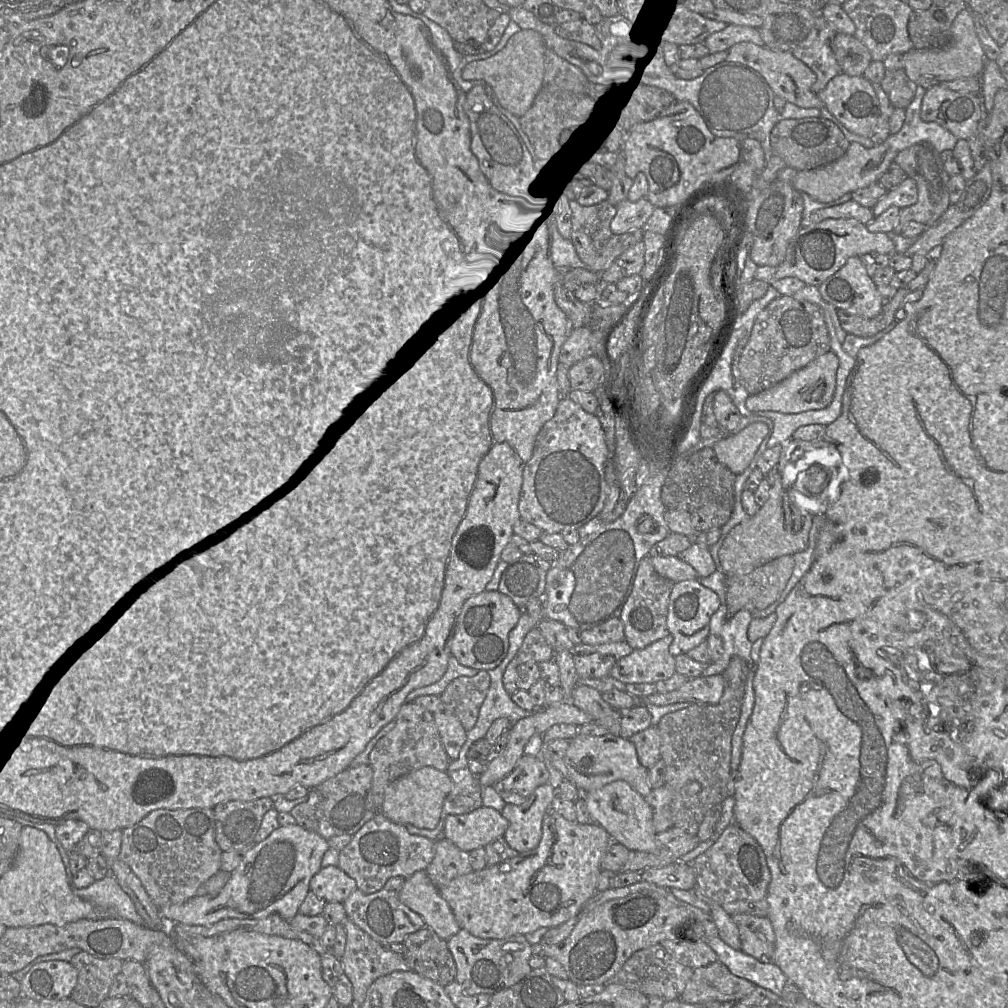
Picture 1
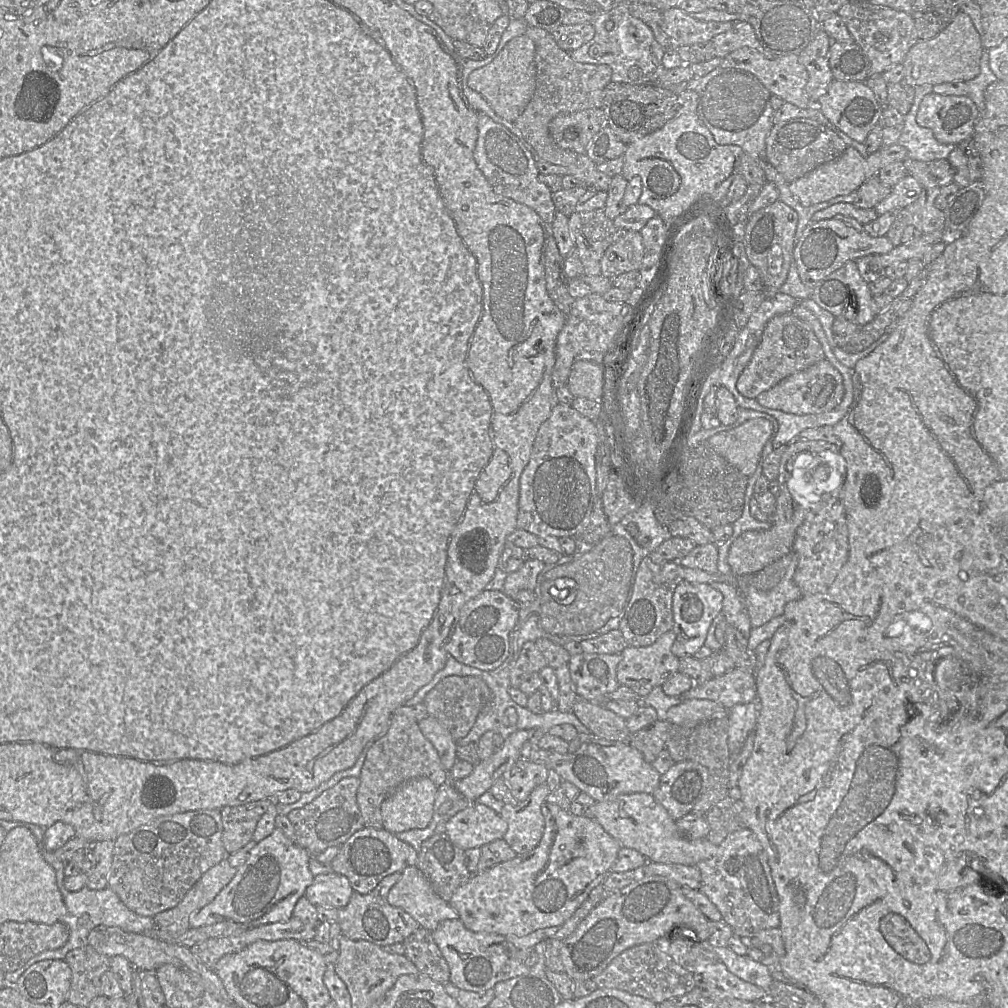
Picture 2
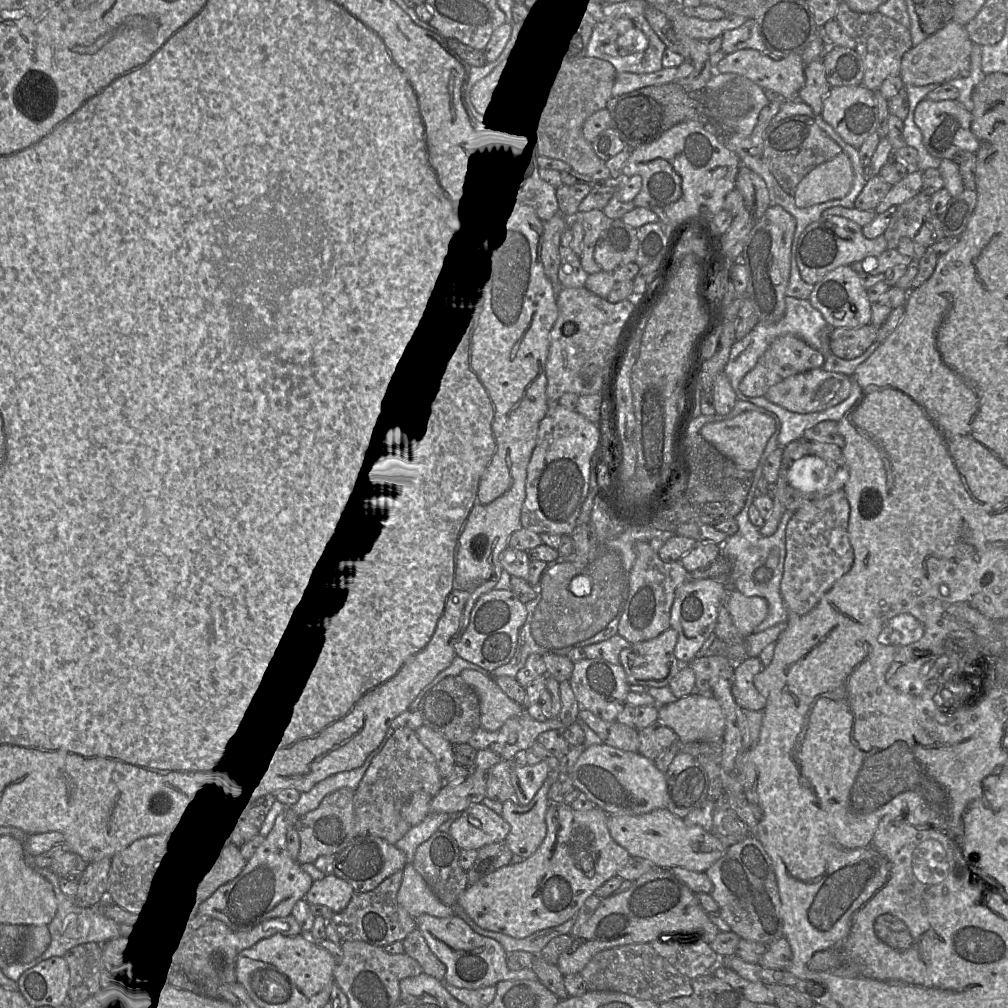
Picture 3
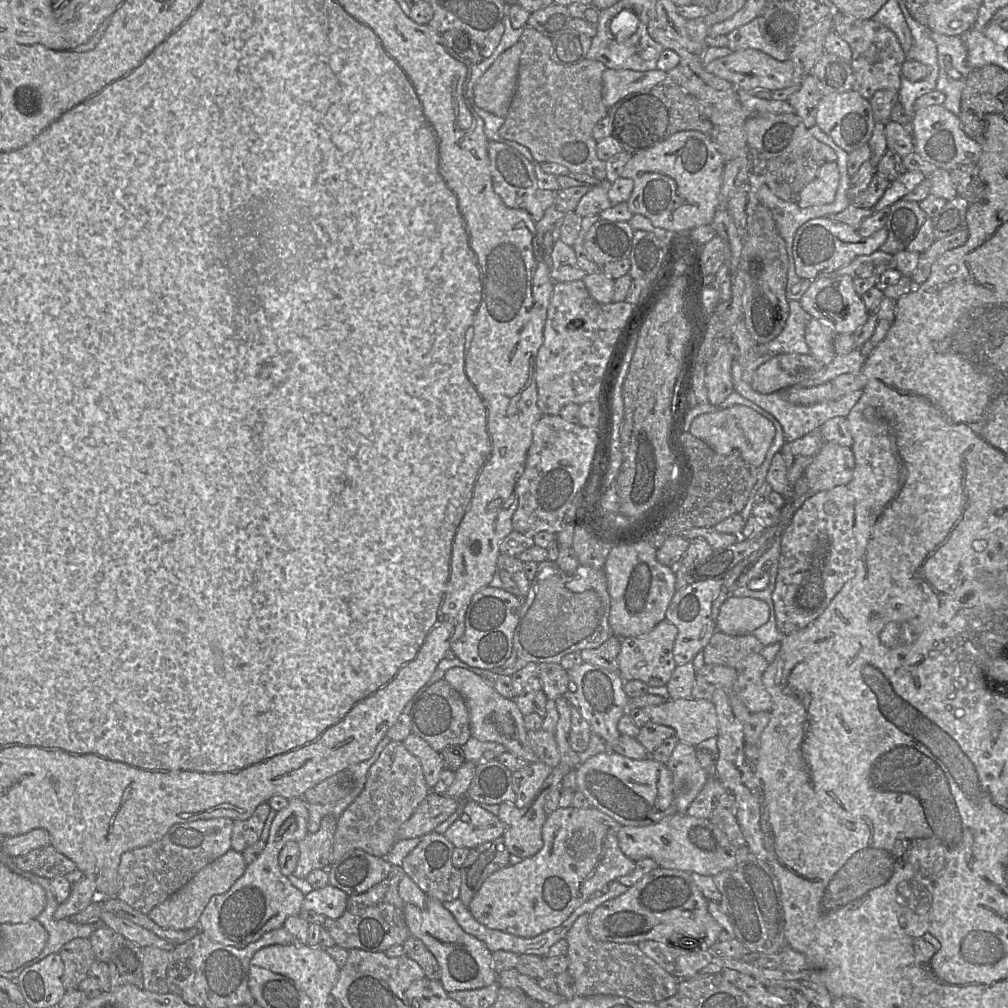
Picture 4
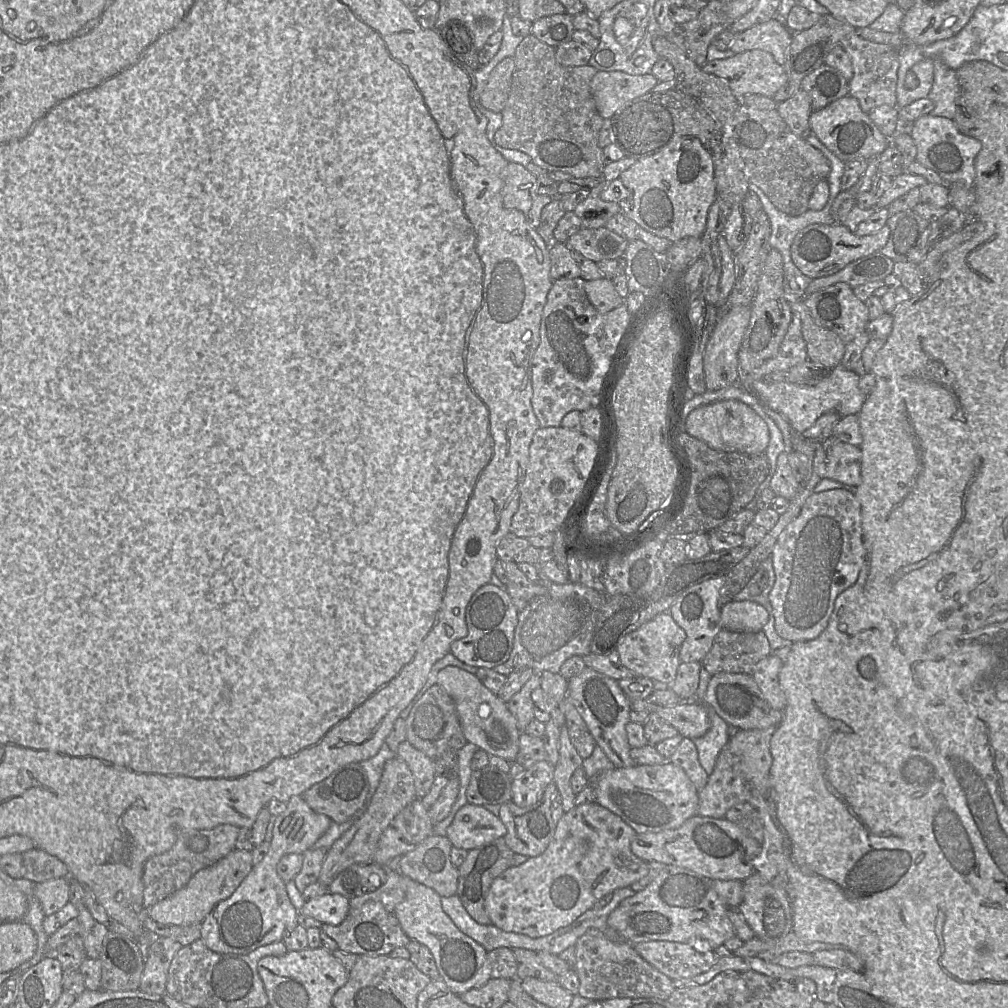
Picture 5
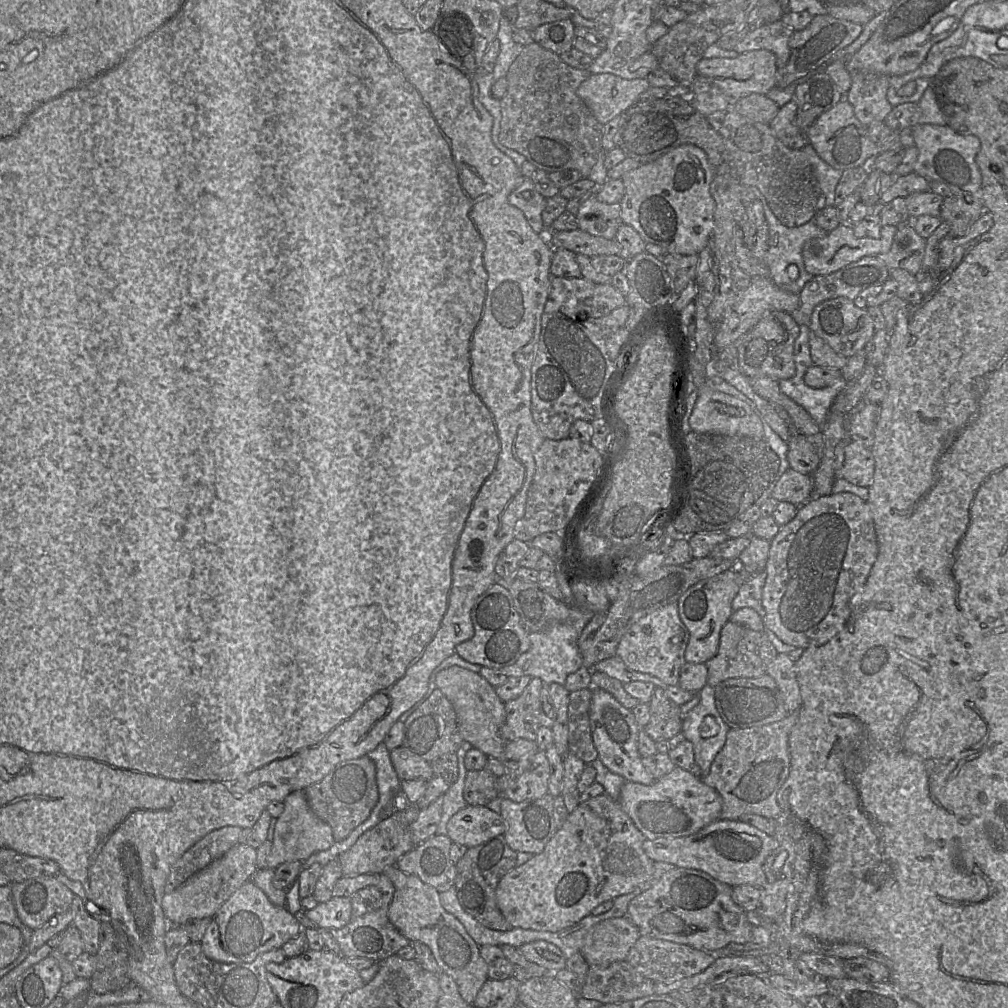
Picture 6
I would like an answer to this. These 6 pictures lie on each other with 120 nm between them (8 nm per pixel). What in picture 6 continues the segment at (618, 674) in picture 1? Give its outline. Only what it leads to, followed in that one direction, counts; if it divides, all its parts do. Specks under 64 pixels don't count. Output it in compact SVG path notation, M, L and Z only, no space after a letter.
M677 602L660 607L635 622L621 637L616 656L631 670L649 674L667 686L676 686L680 669L686 663L685 649L689 632L678 613Z

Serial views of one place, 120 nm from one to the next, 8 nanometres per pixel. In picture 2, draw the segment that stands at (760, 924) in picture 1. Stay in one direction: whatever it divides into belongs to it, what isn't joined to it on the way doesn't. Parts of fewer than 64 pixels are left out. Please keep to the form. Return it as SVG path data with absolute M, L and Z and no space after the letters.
M778 928L759 930L748 939L747 954L753 960L768 967L778 967L785 954L784 941Z

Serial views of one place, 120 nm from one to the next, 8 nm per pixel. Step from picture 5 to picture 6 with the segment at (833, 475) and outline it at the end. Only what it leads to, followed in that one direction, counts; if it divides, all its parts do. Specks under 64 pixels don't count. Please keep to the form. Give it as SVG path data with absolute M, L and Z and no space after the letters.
M851 441L844 448L844 463L839 477L851 484L869 487L874 475L875 461L871 450L860 442Z

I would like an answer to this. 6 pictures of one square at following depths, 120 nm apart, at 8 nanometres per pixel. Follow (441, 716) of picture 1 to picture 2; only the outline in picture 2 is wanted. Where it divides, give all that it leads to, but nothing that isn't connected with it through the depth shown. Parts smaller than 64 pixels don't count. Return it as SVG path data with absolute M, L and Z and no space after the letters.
M427 716L418 722L425 738L429 740L438 752L443 767L450 772L457 762L457 741L451 733L434 717Z

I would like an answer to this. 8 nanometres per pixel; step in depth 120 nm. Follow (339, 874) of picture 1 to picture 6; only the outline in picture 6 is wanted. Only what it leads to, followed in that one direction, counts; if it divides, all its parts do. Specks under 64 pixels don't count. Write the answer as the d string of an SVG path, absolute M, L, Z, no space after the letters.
M332 897L326 902L318 903L313 909L303 912L321 928L339 929L349 922L351 909L350 897Z

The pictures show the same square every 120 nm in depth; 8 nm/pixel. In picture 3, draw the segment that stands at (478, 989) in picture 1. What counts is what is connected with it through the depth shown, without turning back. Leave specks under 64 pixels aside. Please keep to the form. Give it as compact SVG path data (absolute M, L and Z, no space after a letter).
M421 914L414 919L431 951L445 965L445 982L452 986L479 989L495 986L505 980L538 979L531 968L510 970L507 966L507 952L502 945L492 938L476 933L457 915L440 918Z

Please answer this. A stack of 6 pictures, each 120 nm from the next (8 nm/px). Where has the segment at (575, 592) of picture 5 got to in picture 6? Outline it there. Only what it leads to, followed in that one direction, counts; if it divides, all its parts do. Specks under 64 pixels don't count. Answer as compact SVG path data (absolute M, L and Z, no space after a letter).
M570 605L570 616L563 622L551 623L538 632L529 633L530 647L514 664L500 668L501 674L507 677L530 676L537 677L544 684L559 683L564 685L567 676L576 672L582 666L582 656L577 640L594 613L578 605Z

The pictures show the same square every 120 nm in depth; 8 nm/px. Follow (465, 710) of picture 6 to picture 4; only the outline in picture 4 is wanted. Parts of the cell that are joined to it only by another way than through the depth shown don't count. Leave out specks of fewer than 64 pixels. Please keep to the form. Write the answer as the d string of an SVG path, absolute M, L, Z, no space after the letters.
M461 667L449 669L444 679L464 698L470 721L472 737L482 742L496 742L514 754L520 761L538 762L538 758L530 746L528 731L524 725L524 716L514 699L507 699L496 692L482 677Z

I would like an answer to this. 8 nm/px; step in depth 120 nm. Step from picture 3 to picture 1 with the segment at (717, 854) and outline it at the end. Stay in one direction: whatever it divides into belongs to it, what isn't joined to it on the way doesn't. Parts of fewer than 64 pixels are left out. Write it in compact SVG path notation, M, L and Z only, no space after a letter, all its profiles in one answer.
M618 780L590 792L582 792L587 809L596 824L604 828L613 841L630 851L654 852L657 848L653 811L645 798L627 782Z

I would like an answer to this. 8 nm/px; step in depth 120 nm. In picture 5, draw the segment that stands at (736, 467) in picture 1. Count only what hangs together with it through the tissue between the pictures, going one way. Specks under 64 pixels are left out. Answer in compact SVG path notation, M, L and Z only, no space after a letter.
M739 400L719 401L694 409L685 420L685 432L722 452L761 454L770 442L770 432L765 421Z

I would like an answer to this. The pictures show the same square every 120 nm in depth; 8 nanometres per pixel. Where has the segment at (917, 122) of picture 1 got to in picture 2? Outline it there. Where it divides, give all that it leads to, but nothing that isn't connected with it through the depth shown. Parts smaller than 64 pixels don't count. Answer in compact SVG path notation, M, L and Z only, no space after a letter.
M929 84L915 86L913 102L909 112L904 116L901 134L897 144L908 150L908 157L914 160L930 162L937 159L947 159L955 144L940 143L930 128L919 126L916 115L919 104L926 94L932 92Z

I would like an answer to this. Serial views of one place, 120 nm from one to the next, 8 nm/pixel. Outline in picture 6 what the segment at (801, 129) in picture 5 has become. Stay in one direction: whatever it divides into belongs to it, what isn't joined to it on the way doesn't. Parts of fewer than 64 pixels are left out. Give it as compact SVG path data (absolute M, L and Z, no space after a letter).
M794 100L779 108L775 118L769 123L774 135L791 149L802 149L809 143L806 131L795 124L797 105Z

